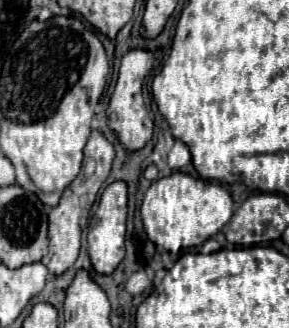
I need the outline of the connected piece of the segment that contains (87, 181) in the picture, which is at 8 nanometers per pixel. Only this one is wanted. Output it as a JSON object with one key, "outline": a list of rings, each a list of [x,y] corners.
{"outline":[[[91,132],[91,138],[83,150],[85,160],[83,160],[83,168],[79,172],[79,176],[67,186],[67,190],[63,192],[59,204],[49,212],[49,252],[47,256],[41,260],[51,276],[61,276],[67,268],[71,268],[77,260],[79,254],[79,244],[81,244],[81,226],[87,224],[91,206],[97,198],[97,192],[101,188],[101,184],[107,180],[109,172],[111,172],[111,162],[115,158],[115,150],[113,146],[107,142],[107,138],[101,132]]]}

